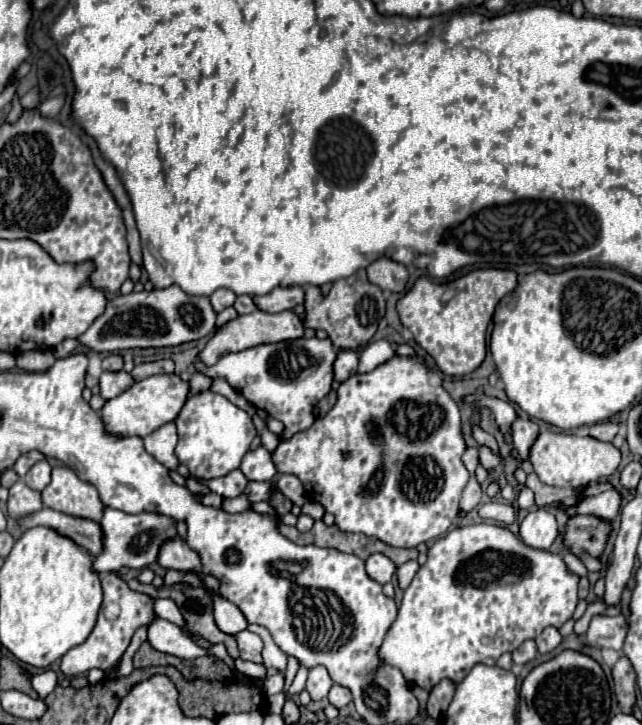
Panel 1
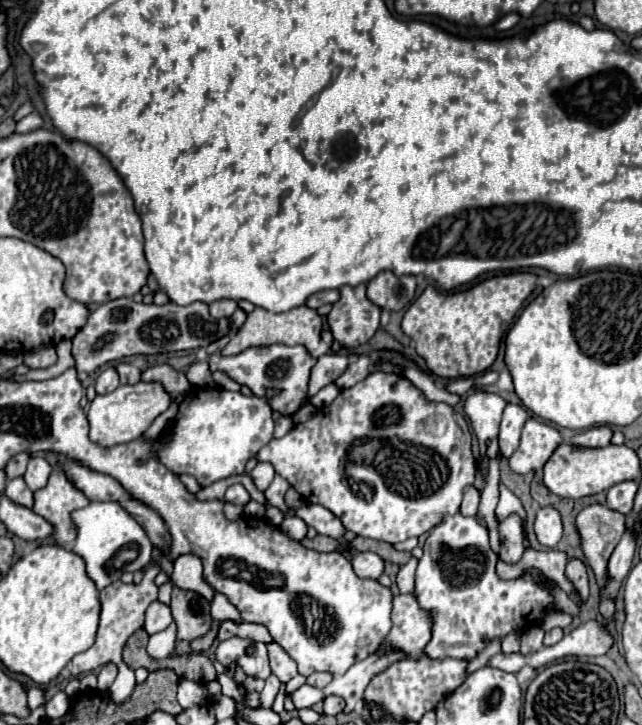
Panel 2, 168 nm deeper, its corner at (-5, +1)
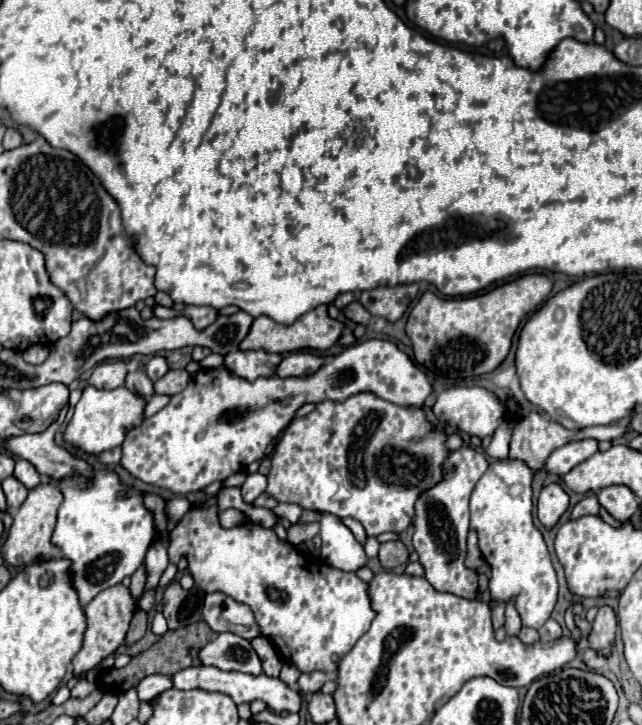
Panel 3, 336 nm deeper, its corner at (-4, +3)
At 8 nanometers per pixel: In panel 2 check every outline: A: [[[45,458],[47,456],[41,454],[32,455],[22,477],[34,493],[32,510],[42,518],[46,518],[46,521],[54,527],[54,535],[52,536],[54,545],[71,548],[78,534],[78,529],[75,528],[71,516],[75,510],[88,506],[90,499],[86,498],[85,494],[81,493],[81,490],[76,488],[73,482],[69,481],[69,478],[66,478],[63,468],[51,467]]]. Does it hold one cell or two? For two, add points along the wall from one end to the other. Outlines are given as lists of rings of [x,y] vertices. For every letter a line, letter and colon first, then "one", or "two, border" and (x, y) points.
A: two, border (55, 468), (48, 476), (45, 485), (33, 492)

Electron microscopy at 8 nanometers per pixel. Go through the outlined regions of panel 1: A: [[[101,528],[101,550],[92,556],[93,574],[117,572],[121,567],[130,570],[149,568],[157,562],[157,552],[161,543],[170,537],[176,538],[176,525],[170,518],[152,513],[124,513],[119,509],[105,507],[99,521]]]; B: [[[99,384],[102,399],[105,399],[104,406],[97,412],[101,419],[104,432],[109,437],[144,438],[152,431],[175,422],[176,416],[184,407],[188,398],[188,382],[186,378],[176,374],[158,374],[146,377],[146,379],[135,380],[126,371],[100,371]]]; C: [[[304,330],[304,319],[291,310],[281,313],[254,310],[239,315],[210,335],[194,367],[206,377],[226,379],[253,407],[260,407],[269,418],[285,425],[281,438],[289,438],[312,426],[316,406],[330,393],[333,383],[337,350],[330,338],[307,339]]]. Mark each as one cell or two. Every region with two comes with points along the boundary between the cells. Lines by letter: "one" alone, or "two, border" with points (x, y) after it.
A: one
B: two, border (135, 381), (116, 396), (105, 400)
C: two, border (303, 337), (261, 343), (242, 350), (227, 352), (212, 364), (198, 360)

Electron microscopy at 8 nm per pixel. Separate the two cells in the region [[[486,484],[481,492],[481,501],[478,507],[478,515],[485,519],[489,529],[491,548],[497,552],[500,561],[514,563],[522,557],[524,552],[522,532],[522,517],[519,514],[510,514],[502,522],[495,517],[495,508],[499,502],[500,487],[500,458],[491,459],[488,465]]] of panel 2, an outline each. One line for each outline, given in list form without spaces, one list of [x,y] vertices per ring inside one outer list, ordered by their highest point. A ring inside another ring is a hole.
[[[500,458],[491,459],[488,465],[486,484],[481,492],[481,501],[478,507],[478,515],[485,519],[486,527],[489,529],[489,540],[494,552],[501,550],[501,541],[497,530],[497,518],[495,517],[495,508],[499,502],[500,487]]]
[[[512,513],[502,522],[497,522],[497,530],[501,541],[501,550],[498,552],[500,561],[514,563],[522,557],[525,533],[521,530],[521,519],[522,517],[519,514]]]

